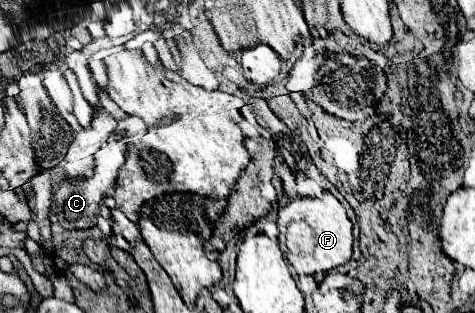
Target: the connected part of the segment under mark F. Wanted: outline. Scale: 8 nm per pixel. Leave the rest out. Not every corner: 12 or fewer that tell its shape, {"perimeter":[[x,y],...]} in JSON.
{"perimeter":[[325,191],[277,215],[297,275],[351,259],[353,223]]}

